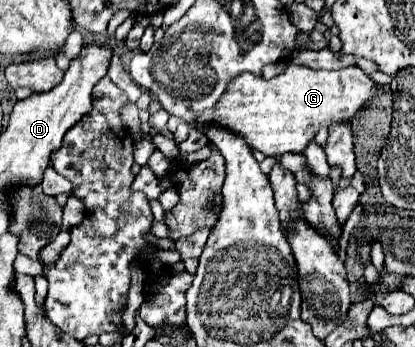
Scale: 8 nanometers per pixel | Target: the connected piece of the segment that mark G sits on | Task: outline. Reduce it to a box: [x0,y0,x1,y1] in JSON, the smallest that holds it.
[198,64,376,156]

